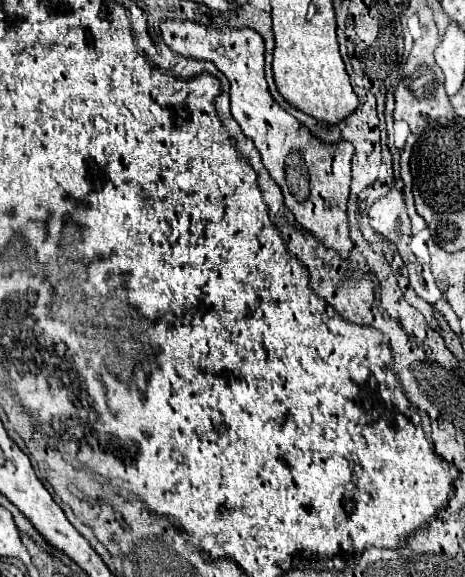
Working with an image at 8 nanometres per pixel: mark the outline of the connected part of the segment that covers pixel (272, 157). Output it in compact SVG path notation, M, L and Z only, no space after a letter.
M168 20L160 24L164 42L182 56L212 62L230 82L230 112L240 124L246 138L250 138L260 152L260 158L272 180L280 186L288 210L296 222L310 232L320 244L332 248L342 260L348 260L352 240L348 236L346 202L350 192L350 160L354 146L338 142L326 146L318 142L296 118L282 110L268 92L264 78L264 40L250 28L208 28L196 22Z

